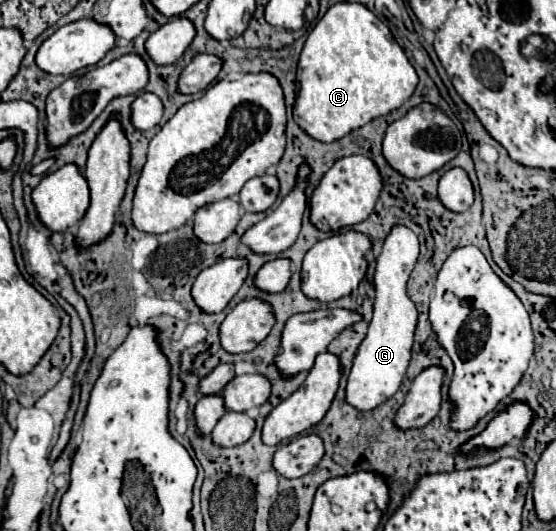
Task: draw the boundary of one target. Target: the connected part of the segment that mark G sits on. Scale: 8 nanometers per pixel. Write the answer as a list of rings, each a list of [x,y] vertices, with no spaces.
[[[395,225],[385,239],[383,251],[377,259],[375,269],[375,311],[369,325],[367,337],[359,345],[359,351],[353,361],[351,375],[347,379],[347,403],[359,411],[377,409],[383,401],[391,399],[405,377],[405,371],[411,361],[411,345],[417,327],[417,309],[411,297],[407,295],[407,279],[419,257],[417,235],[403,227]]]

